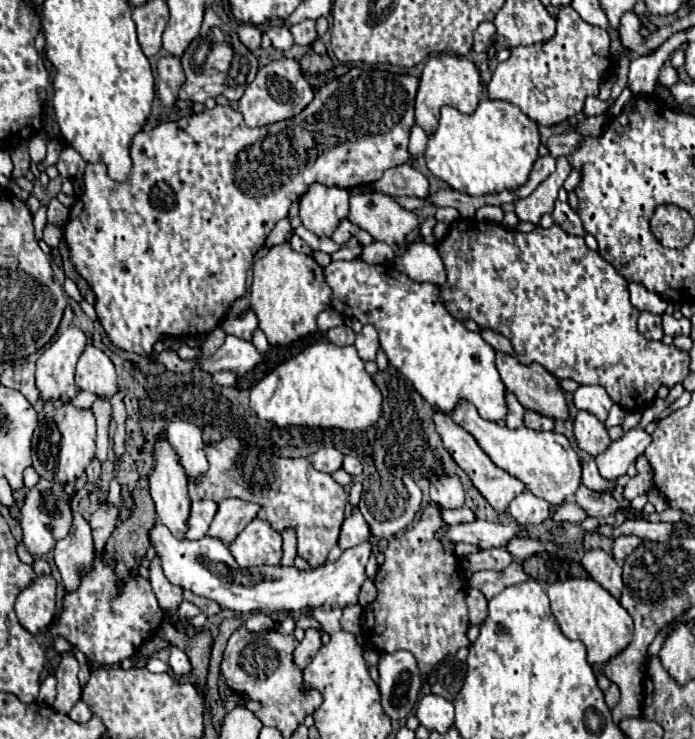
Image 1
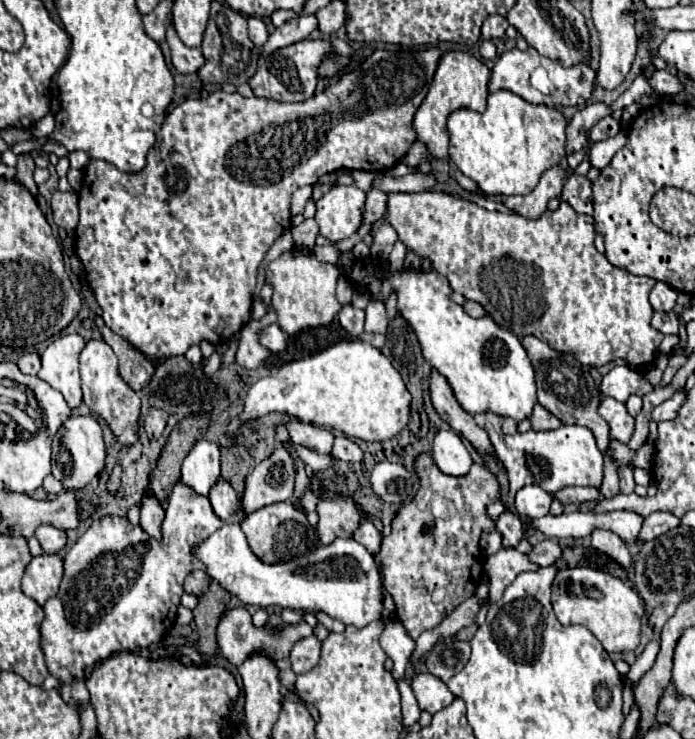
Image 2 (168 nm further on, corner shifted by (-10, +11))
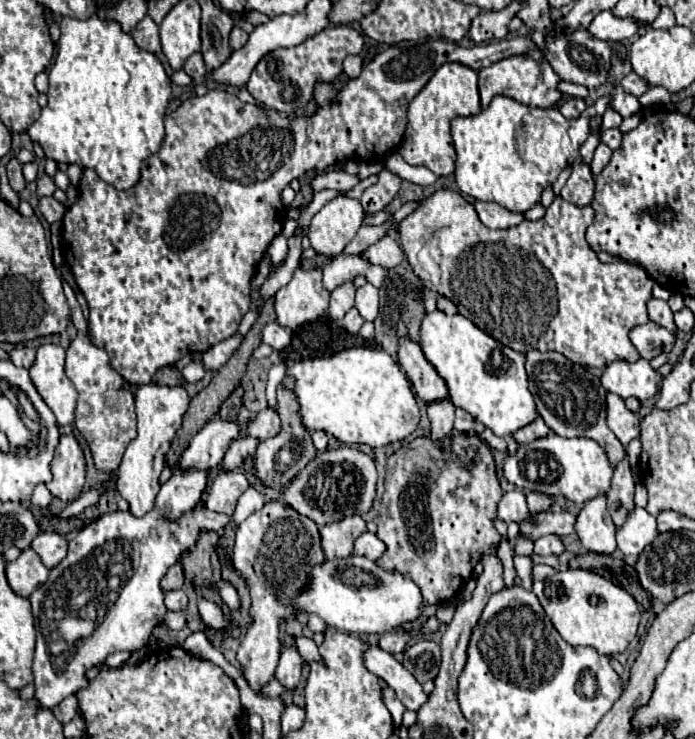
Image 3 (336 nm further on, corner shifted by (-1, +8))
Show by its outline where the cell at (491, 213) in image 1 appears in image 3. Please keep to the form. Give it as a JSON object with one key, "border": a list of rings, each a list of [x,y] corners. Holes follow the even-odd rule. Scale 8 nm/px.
{"border":[[[444,63],[426,87],[408,105],[408,125],[398,153],[410,165],[424,165],[436,175],[454,173],[454,145],[450,137],[450,121],[454,117],[468,117],[480,113],[478,73],[462,63]]]}

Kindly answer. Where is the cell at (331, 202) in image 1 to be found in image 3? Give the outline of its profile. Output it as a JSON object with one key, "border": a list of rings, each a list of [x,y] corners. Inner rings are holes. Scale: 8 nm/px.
{"border":[[[338,195],[328,201],[310,223],[310,245],[328,257],[342,253],[352,241],[364,219],[364,209],[358,199]]]}

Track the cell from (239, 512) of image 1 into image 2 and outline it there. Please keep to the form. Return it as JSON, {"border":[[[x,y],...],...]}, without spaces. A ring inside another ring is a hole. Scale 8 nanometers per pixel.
{"border":[[[277,446],[271,456],[261,460],[245,480],[245,494],[241,508],[243,512],[255,512],[265,504],[289,500],[293,496],[293,474],[295,462],[287,448]]]}

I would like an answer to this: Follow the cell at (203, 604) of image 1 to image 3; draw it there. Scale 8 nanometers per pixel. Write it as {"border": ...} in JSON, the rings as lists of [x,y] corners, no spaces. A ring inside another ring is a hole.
{"border":[[[176,563],[174,567],[168,569],[166,577],[162,579],[162,589],[164,591],[174,591],[174,589],[182,589],[184,585],[184,573],[182,573],[182,565]]]}

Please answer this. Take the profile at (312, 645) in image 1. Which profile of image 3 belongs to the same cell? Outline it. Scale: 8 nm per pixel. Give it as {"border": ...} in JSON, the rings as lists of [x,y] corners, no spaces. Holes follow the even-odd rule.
{"border":[[[284,647],[280,653],[276,679],[288,689],[296,687],[300,683],[300,677],[302,677],[302,665],[304,665],[304,659],[302,659],[302,655],[298,655],[298,649]]]}

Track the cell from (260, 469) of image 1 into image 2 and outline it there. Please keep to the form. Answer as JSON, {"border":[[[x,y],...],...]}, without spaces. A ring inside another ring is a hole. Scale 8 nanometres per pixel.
{"border":[[[351,498],[321,500],[319,508],[319,540],[321,544],[331,544],[335,538],[351,538],[361,524],[361,516]]]}

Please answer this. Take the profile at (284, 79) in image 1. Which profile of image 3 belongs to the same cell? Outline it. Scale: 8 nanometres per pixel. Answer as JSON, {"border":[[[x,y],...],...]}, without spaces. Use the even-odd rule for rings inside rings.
{"border":[[[328,25],[322,33],[306,39],[298,47],[276,49],[272,53],[264,55],[260,59],[260,63],[254,67],[254,71],[246,83],[246,89],[262,105],[282,111],[282,113],[294,113],[310,101],[314,83],[318,79],[334,81],[342,73],[344,57],[356,55],[360,51],[362,51],[360,31],[356,31],[352,27],[344,27],[344,25]]]}

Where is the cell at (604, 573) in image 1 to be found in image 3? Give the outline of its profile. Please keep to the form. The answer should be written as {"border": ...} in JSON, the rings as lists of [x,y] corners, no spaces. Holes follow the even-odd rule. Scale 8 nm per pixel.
{"border":[[[598,495],[590,499],[578,515],[576,533],[588,551],[612,555],[616,551],[614,523],[606,511],[606,497]]]}

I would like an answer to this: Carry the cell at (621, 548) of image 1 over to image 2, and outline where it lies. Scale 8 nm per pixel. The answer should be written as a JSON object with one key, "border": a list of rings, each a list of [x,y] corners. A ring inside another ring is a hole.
{"border":[[[653,512],[651,516],[645,518],[643,524],[643,532],[641,532],[641,540],[653,540],[655,536],[661,536],[665,532],[669,532],[671,528],[679,526],[679,518],[673,516],[671,512]]]}

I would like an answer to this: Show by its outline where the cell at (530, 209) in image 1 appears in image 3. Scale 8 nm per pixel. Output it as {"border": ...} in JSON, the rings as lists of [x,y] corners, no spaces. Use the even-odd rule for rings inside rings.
{"border":[[[476,201],[474,209],[476,209],[480,221],[490,229],[508,229],[508,227],[516,227],[518,223],[524,221],[524,213],[508,211],[494,201],[488,201],[488,203]]]}

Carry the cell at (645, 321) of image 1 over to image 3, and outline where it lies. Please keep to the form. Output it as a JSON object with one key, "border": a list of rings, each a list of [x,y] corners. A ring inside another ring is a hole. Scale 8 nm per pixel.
{"border":[[[648,321],[648,323],[632,329],[630,339],[632,339],[634,347],[638,349],[640,357],[644,357],[644,359],[652,359],[652,357],[660,355],[662,351],[672,351],[672,347],[674,347],[674,333],[656,325],[654,321]]]}

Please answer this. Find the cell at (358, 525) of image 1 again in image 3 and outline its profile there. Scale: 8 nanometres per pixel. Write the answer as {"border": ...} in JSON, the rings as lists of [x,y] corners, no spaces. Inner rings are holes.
{"border":[[[362,533],[356,541],[354,541],[354,553],[356,555],[362,555],[362,557],[366,557],[366,559],[370,559],[370,561],[376,561],[382,553],[384,553],[384,543],[376,537],[376,535],[372,535],[372,533]]]}

